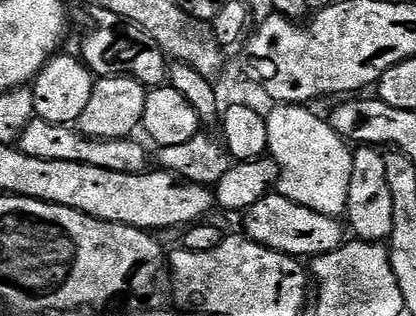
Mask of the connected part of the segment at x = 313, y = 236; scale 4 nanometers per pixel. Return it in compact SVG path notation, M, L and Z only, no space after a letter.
M279 192L267 193L260 202L247 209L244 219L243 231L247 239L295 258L315 258L336 251L346 240L346 230L339 219L300 206L299 203L284 198Z

